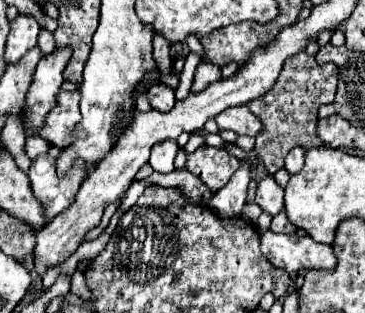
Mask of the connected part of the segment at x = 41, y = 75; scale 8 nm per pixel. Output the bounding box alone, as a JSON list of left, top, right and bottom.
[18,49,70,137]

